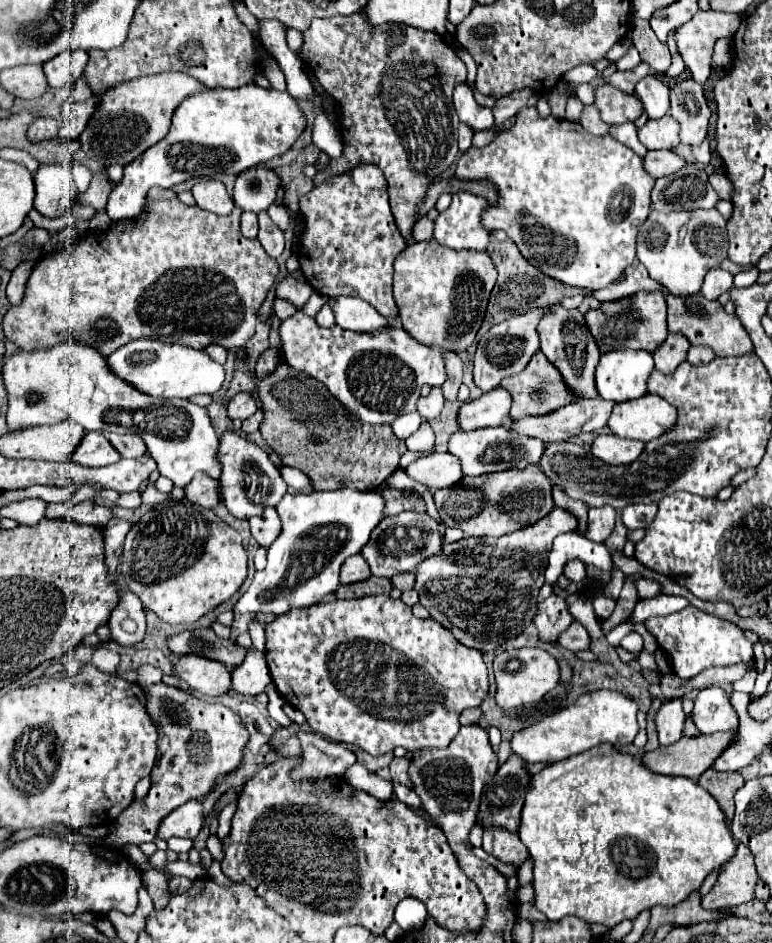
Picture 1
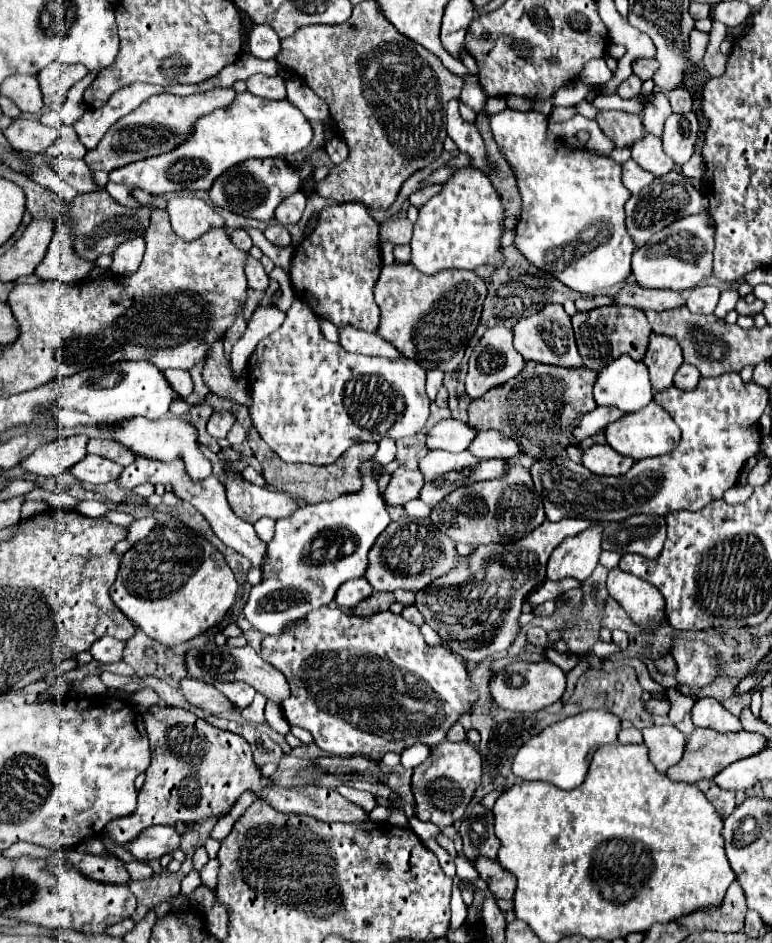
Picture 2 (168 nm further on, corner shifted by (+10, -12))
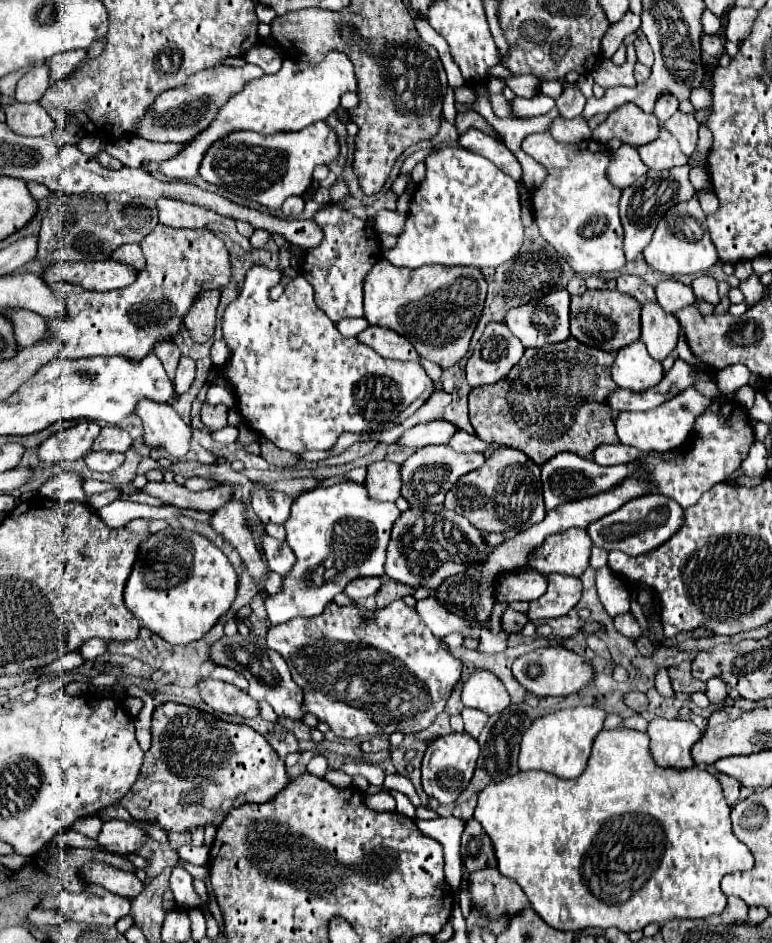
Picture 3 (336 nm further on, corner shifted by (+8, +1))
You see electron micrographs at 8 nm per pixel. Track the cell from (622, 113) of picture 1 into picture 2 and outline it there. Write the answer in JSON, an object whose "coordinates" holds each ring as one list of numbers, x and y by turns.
{"coordinates":[[600,111,596,121,604,135,612,139,616,147,630,147,646,135,640,115,632,115,626,111]]}

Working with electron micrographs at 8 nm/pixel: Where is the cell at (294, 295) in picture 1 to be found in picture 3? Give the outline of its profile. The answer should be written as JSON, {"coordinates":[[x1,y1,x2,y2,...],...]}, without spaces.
{"coordinates":[[160,198,158,202,158,214,160,222,172,228,210,228,214,232,222,232,230,236,240,248,246,252,254,252,254,248,248,244,246,238,242,238,236,232,236,220,216,214,210,208,196,206,192,202,174,200,174,198]]}

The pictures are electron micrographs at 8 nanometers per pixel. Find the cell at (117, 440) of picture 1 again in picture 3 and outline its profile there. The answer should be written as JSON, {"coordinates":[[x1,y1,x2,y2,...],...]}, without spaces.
{"coordinates":[[104,426,100,436,94,442,94,450,112,450,112,452,126,452,132,446,132,438,126,430,118,426]]}

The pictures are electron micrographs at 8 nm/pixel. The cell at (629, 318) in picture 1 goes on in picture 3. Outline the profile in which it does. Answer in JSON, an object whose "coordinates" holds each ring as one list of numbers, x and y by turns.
{"coordinates":[[586,290,582,296,572,296,570,330,578,342,594,346,604,352,618,352,620,348,640,340,640,312,642,304,618,290]]}

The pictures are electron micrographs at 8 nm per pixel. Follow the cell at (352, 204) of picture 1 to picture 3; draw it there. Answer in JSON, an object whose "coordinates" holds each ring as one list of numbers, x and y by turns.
{"coordinates":[[328,204,320,208,314,216,314,222,324,232,324,238,316,248,310,248,306,252,302,276,314,286,316,302,332,322,344,318,364,318,364,278,382,258,380,238,376,230,368,220,348,214,338,204]]}

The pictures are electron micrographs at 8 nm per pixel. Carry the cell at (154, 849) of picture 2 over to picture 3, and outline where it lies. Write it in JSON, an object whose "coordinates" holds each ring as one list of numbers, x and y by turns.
{"coordinates":[[110,820,104,822,102,832,98,836,98,842,108,850,108,852,136,852,144,846,148,840,148,832,134,822,124,822,124,820]]}

